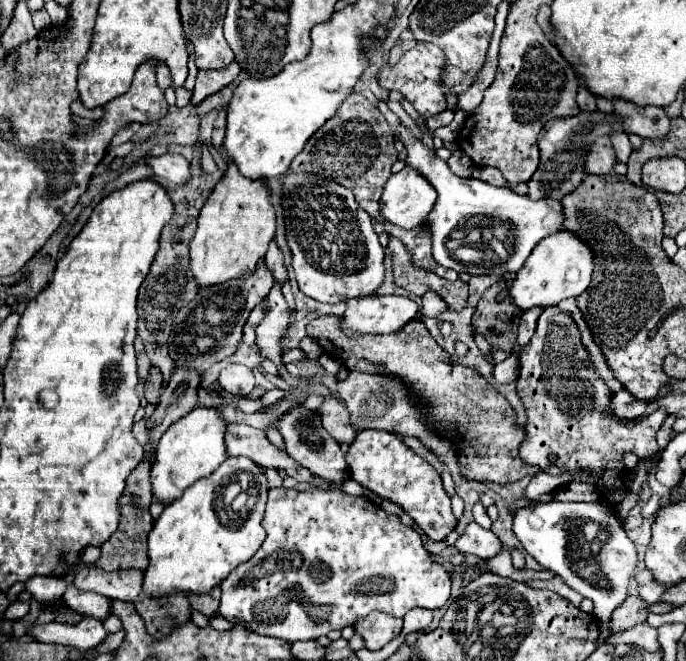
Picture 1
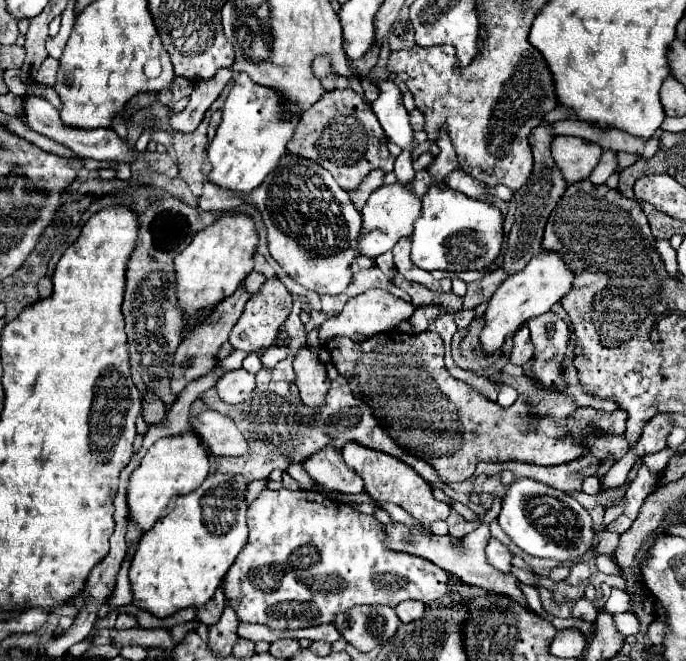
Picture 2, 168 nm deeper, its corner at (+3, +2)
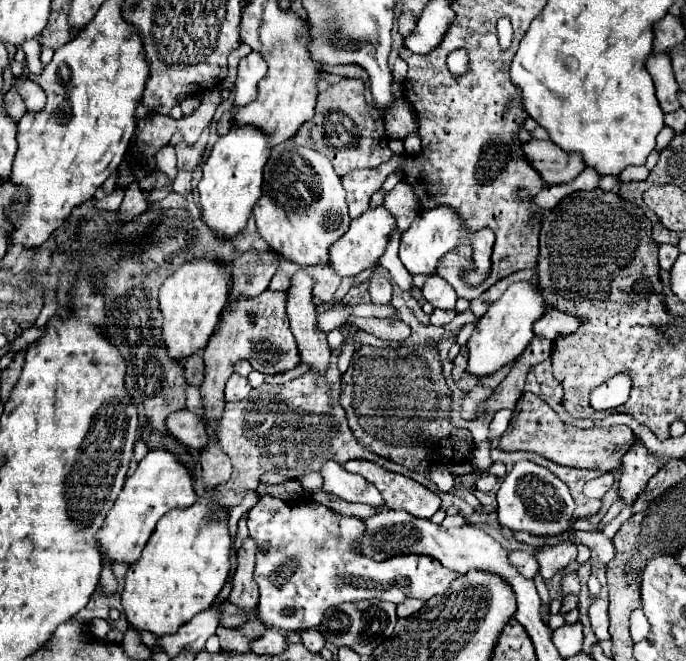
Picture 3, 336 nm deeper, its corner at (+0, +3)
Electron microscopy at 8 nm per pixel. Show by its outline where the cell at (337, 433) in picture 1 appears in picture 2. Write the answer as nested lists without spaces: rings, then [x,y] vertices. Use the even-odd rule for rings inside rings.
[[[302,345],[302,349],[294,357],[294,371],[294,383],[300,391],[302,403],[312,409],[320,409],[330,389],[330,379],[326,375],[326,367],[320,365],[318,353],[314,353],[308,345]]]

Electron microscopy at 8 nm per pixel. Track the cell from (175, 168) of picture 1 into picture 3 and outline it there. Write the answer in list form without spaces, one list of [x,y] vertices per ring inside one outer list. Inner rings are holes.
[[[15,78],[15,86],[19,88],[21,98],[23,98],[23,102],[25,102],[25,106],[27,106],[29,112],[41,112],[45,108],[47,96],[45,96],[45,92],[41,90],[39,84],[35,84],[33,80],[21,82],[21,80]]]

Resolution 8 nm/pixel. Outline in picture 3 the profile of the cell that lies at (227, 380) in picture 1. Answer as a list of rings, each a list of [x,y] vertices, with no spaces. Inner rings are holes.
[[[233,372],[227,380],[227,386],[225,386],[225,398],[231,402],[237,402],[237,400],[243,400],[249,392],[251,392],[249,380]]]

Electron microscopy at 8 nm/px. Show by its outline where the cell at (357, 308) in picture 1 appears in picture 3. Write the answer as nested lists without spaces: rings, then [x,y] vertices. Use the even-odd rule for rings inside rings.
[[[373,276],[369,284],[369,296],[373,304],[389,304],[391,302],[391,282],[381,276]]]

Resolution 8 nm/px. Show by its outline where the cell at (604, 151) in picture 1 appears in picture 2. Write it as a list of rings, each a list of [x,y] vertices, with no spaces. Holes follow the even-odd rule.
[[[554,137],[550,151],[556,167],[562,171],[566,183],[588,179],[594,165],[600,161],[602,147],[580,137]]]

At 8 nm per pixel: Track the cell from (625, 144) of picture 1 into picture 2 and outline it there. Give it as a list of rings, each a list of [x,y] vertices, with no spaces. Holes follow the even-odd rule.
[[[604,151],[602,157],[600,157],[600,161],[598,161],[598,165],[594,167],[594,171],[590,173],[588,179],[590,179],[594,185],[604,185],[606,179],[616,171],[616,167],[618,167],[616,151]]]

